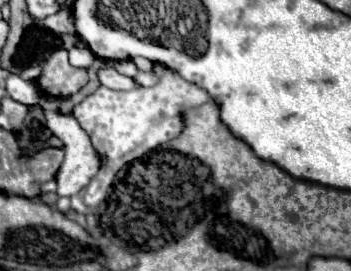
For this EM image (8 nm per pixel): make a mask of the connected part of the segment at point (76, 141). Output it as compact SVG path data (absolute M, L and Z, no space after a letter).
M39 100L39 106L45 110L45 116L47 116L47 128L53 136L57 136L63 146L65 146L65 160L59 168L59 174L57 174L57 196L73 196L77 192L81 192L89 180L95 176L95 172L99 170L99 154L95 152L87 132L83 132L83 128L79 128L79 122L73 118L73 114L59 114L57 108L59 108L59 100Z

